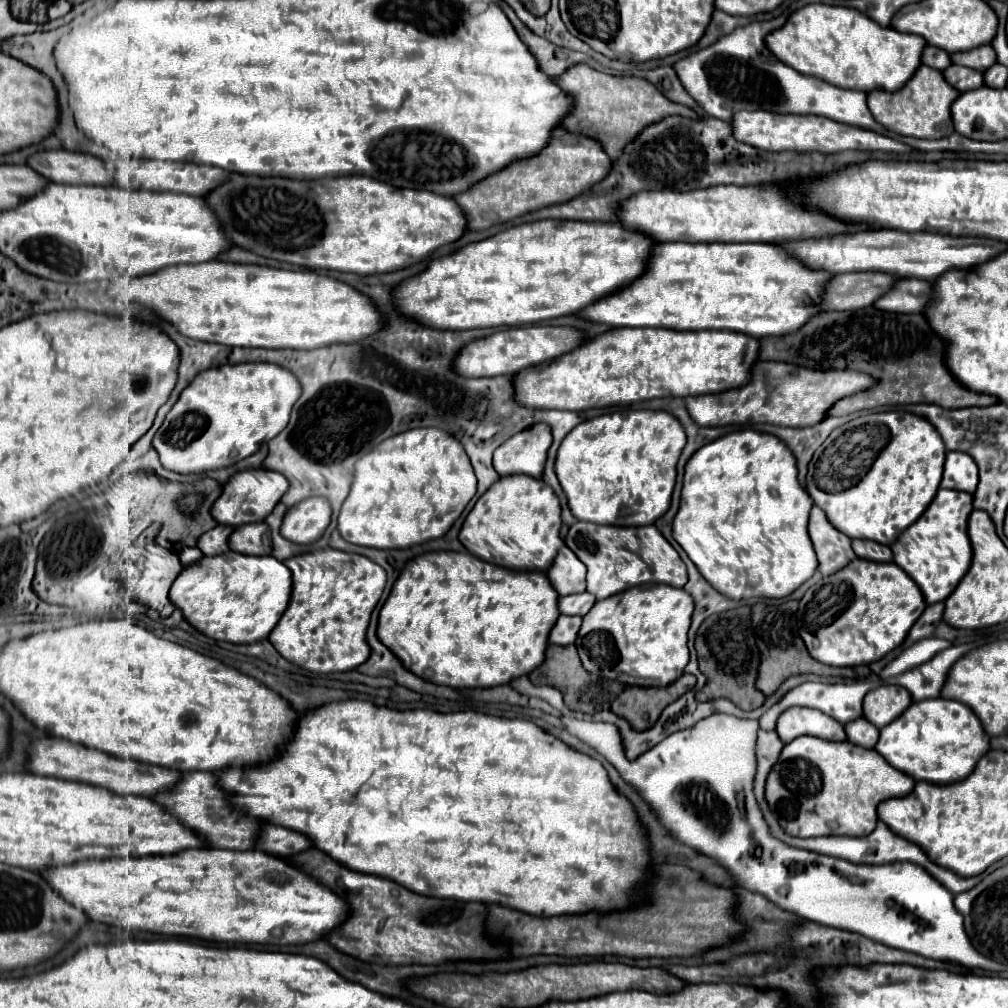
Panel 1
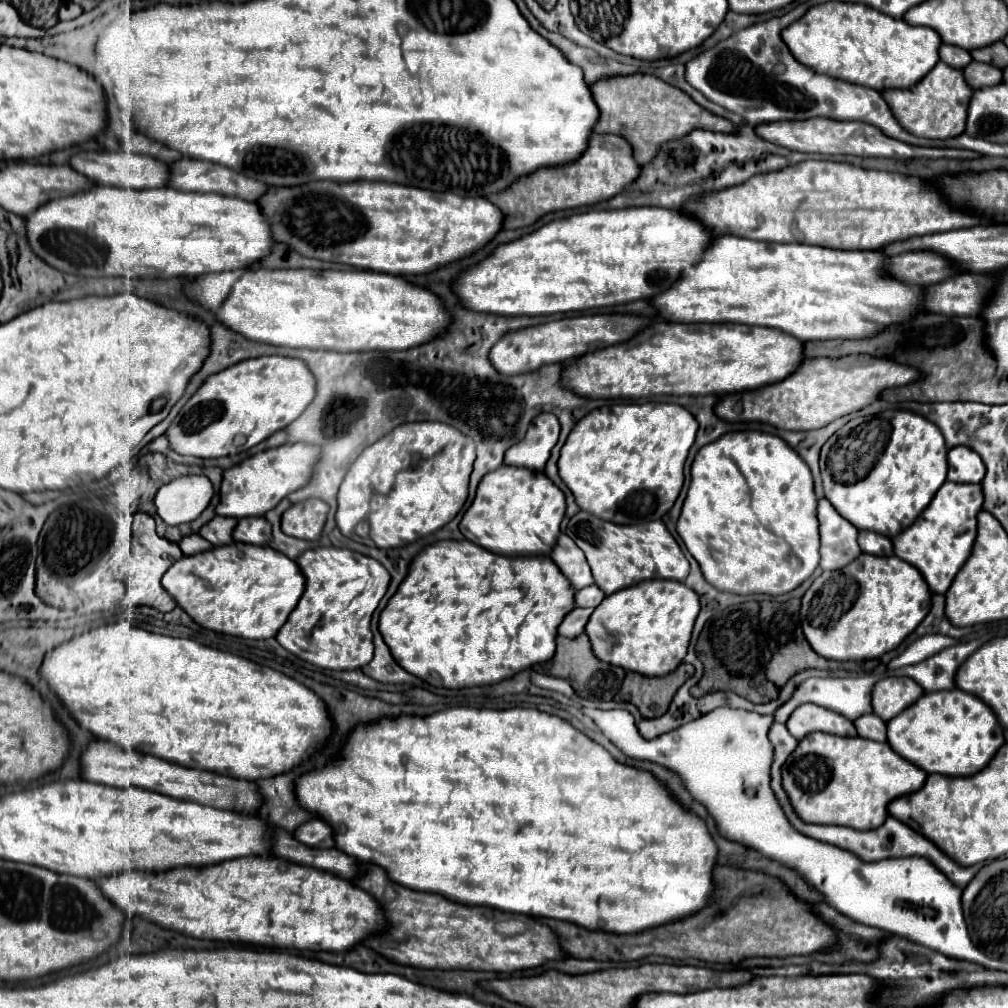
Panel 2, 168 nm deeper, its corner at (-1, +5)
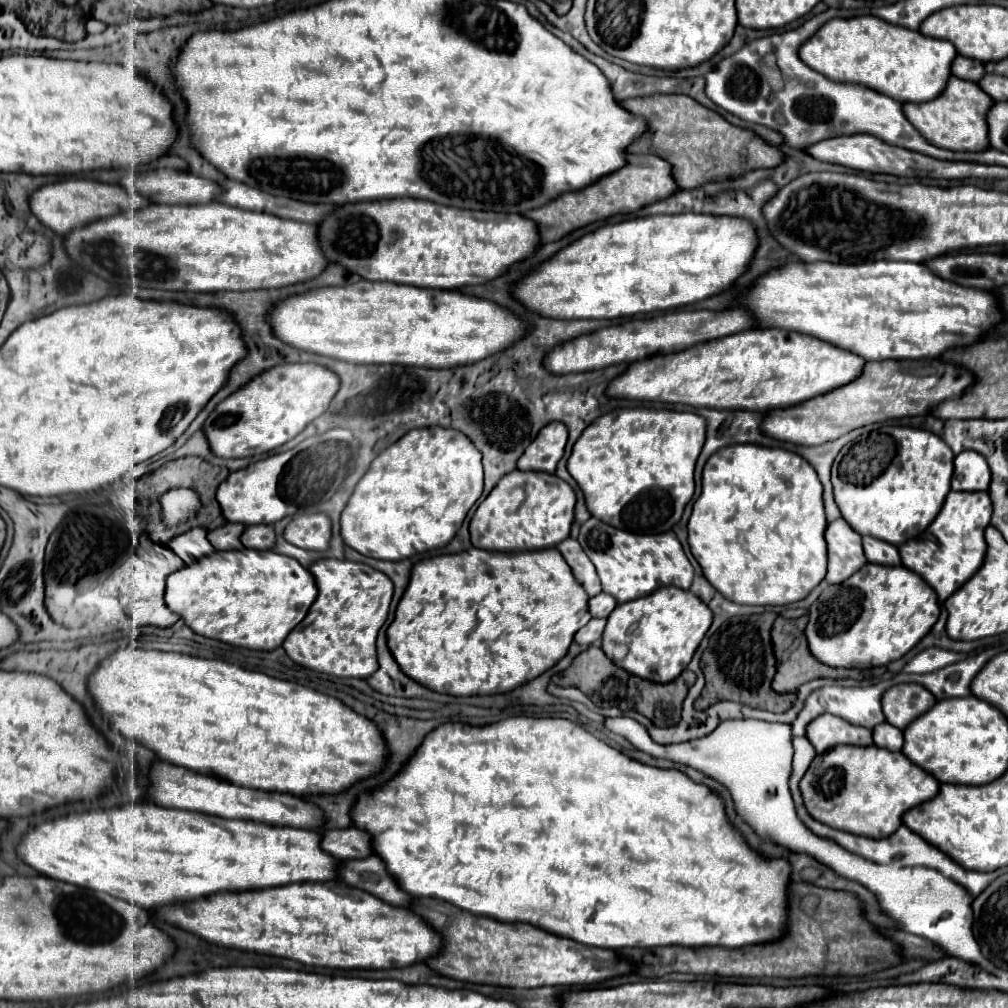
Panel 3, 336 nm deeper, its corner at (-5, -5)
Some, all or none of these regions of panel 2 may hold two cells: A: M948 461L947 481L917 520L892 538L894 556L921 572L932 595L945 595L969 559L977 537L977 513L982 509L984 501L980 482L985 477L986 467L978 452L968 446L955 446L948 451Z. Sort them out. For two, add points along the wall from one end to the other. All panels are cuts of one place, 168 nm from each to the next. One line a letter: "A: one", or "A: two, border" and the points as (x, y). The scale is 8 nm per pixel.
A: two, border (947, 481), (963, 483), (979, 483)

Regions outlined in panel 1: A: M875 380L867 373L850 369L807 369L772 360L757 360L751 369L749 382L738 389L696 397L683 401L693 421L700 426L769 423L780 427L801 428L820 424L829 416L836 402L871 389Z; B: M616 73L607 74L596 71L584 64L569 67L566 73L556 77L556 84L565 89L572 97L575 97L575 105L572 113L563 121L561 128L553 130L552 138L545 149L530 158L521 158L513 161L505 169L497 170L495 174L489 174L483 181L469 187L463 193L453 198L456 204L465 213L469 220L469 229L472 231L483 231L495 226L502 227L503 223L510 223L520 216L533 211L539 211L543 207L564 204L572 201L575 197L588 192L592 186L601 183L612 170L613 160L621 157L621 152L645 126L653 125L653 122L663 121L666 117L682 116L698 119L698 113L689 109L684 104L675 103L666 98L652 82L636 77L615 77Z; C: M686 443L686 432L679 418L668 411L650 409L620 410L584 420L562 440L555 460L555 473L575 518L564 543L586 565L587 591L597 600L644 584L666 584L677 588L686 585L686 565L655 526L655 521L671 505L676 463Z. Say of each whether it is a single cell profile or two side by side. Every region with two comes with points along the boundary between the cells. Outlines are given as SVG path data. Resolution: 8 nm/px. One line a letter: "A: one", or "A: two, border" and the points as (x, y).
A: one
B: two, border (561, 128), (590, 136), (613, 159)
C: two, border (575, 520), (579, 519), (617, 526), (654, 524)

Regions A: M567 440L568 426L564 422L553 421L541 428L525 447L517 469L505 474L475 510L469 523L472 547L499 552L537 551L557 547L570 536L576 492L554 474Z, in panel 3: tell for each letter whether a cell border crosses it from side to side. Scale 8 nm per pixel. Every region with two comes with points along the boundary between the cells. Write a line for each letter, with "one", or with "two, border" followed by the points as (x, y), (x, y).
A: two, border (517, 469), (547, 471), (553, 474)

